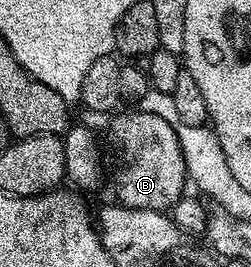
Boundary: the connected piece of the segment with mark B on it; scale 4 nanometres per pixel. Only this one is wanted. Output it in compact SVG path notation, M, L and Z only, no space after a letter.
M131 108L128 114L119 112L110 119L109 135L111 146L115 149L115 194L118 205L129 208L145 208L146 210L170 211L178 198L184 197L186 186L189 186L189 175L185 156L181 152L181 144L177 140L175 126L161 120L153 112L145 112L138 108Z

